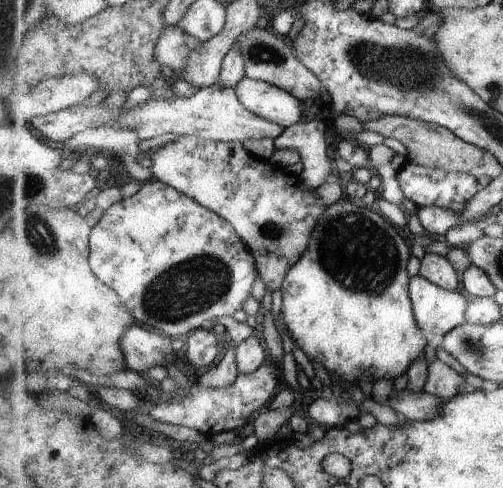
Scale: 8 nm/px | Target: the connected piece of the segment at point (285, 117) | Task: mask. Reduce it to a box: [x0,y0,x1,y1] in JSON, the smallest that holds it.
[235,77,307,128]

